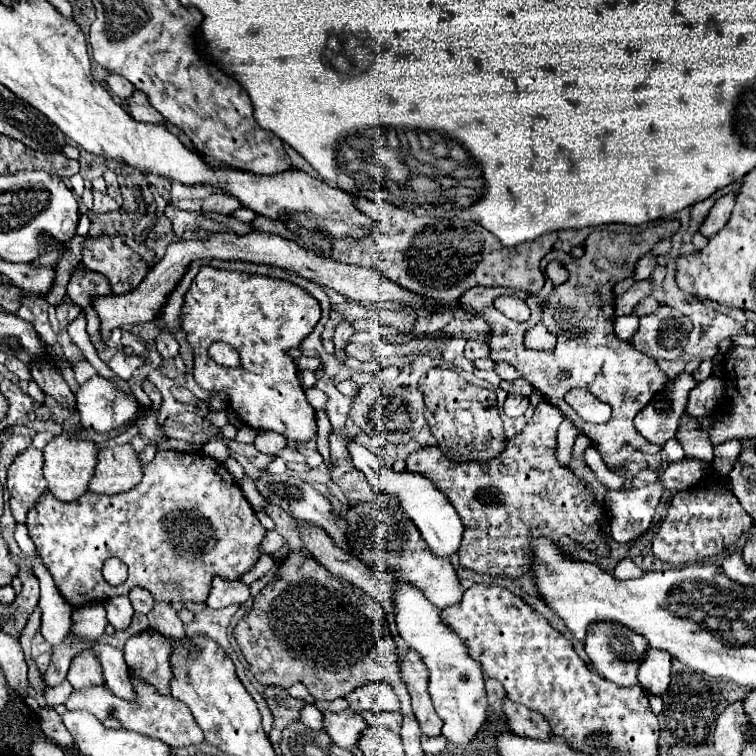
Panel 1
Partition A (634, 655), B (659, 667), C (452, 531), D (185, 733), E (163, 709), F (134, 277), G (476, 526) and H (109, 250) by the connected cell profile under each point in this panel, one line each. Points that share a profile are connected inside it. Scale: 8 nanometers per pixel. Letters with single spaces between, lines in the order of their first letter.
A
B
C
D E
F H
G

